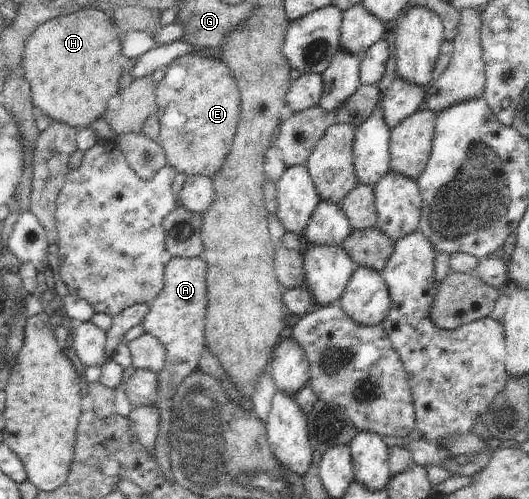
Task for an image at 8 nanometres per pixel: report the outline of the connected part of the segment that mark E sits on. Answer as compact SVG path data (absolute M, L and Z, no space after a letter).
M189 53L174 59L166 68L166 74L157 83L157 114L159 118L159 145L164 149L166 165L173 166L178 173L188 176L218 174L224 158L233 145L239 125L241 92L237 82L230 76L231 70L226 63L208 53Z

